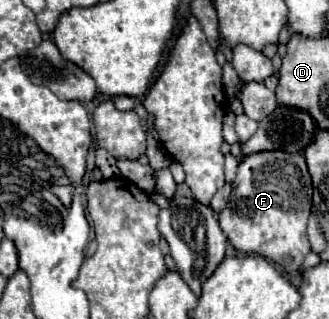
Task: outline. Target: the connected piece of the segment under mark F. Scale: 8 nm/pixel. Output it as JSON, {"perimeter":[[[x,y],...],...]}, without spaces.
{"perimeter":[[[284,150],[244,156],[238,164],[232,196],[218,216],[230,244],[240,252],[256,252],[270,258],[286,272],[300,270],[304,256],[310,252],[306,222],[312,206],[312,180],[304,156]]]}

